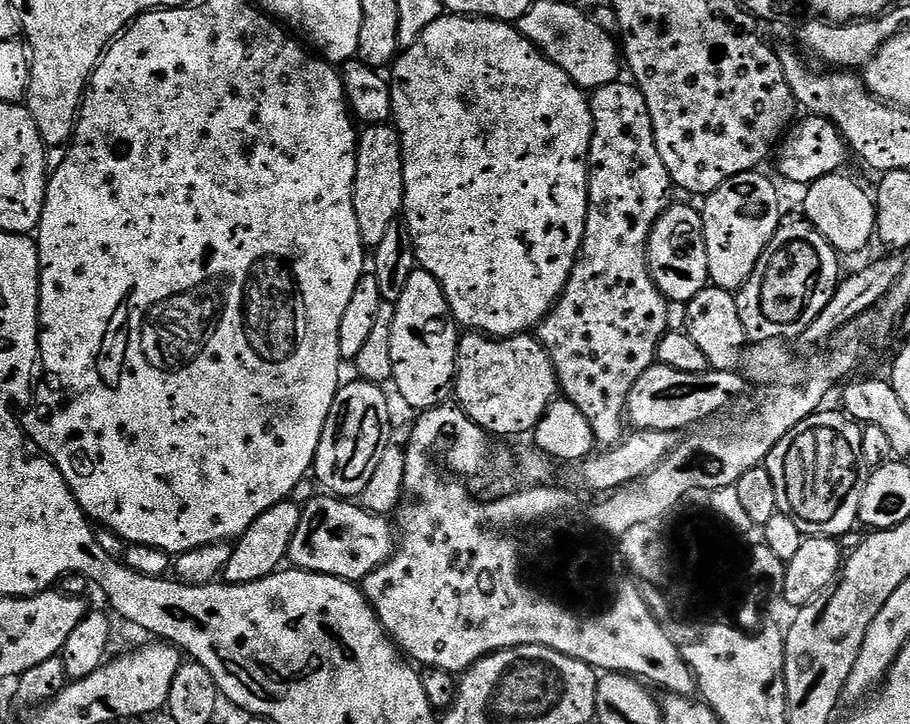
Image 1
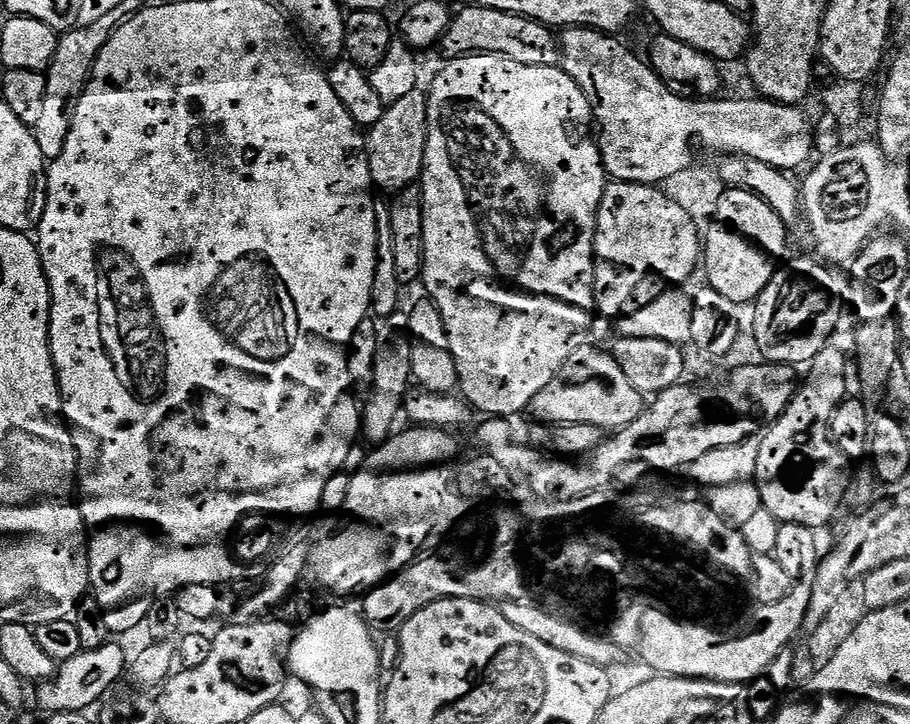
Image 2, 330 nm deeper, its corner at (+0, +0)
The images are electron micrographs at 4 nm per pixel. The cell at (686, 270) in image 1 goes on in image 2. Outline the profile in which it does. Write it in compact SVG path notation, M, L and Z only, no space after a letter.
M612 182L605 187L596 215L594 259L596 273L592 279L592 296L596 299L595 311L604 318L626 317L649 306L668 289L687 285L687 280L702 264L702 232L690 214L658 187Z

